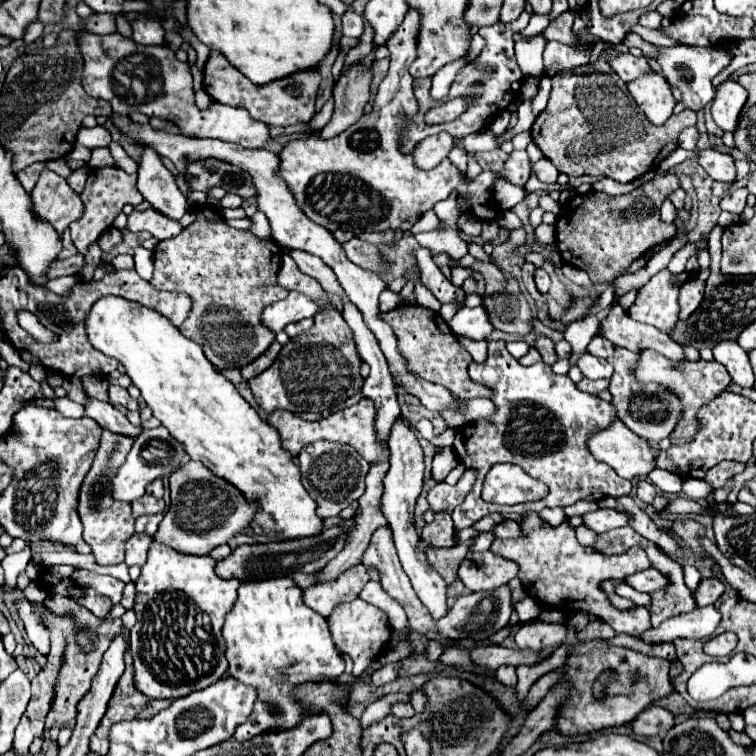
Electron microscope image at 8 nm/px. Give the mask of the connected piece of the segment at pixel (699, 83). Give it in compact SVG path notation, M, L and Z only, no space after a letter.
M674 46L674 48L658 48L660 56L658 56L658 64L662 66L662 74L666 76L668 84L680 88L682 92L682 102L675 105L673 112L678 114L686 108L690 110L700 110L704 108L712 96L714 96L714 86L712 86L712 78L716 74L720 74L724 68L728 68L728 64L732 62L734 54L732 50L726 48L694 48L694 46Z

